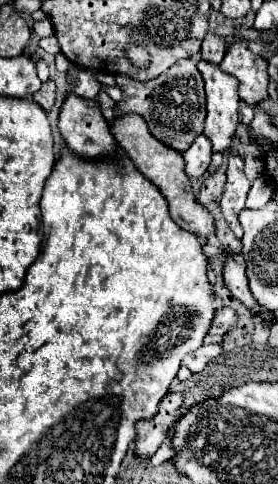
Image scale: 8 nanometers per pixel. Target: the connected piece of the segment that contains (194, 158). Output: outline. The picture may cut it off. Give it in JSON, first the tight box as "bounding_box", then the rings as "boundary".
{"bounding_box":[183,135,211,179],"boundary":[[[199,135],[195,139],[195,143],[183,153],[185,159],[185,173],[193,179],[199,179],[207,173],[207,167],[211,163],[211,147],[209,147],[209,139],[205,139],[203,135]]]}

